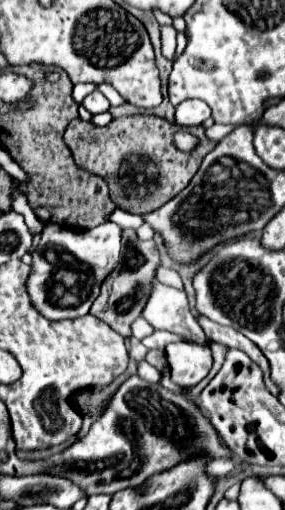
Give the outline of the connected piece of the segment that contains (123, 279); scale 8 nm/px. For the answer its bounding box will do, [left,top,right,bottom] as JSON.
[91,228,159,338]

